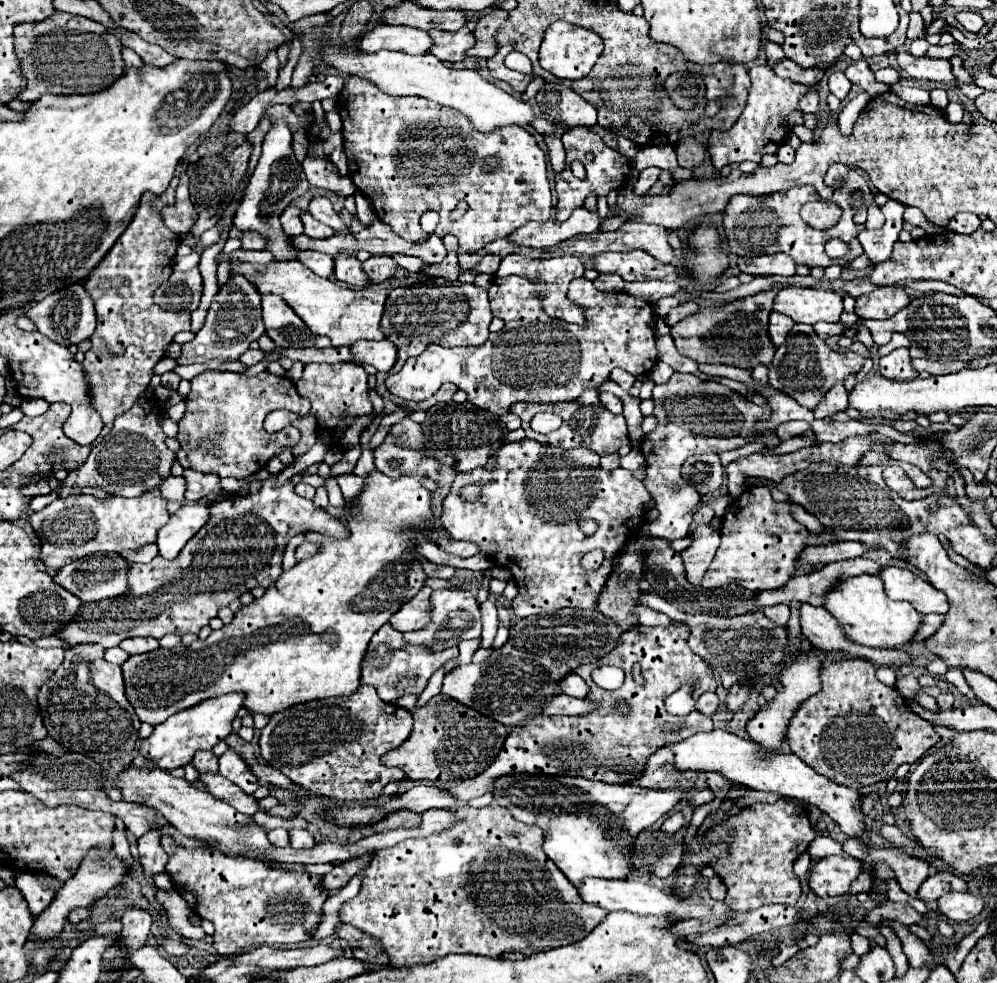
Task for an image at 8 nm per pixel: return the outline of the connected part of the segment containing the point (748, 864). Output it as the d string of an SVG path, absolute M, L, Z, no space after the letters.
M787 801L773 805L755 803L755 807L745 807L739 815L731 817L729 825L737 831L729 857L711 865L727 885L725 903L737 913L747 913L771 903L795 905L801 897L801 883L793 873L793 863L815 839L815 829L811 829L807 813Z

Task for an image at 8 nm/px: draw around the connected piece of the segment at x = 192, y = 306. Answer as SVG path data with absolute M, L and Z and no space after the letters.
M191 269L191 271L173 271L171 277L157 289L155 293L155 301L159 307L163 307L165 311L195 311L199 307L199 301L201 301L201 293L203 293L203 281L201 281L201 273L199 269Z

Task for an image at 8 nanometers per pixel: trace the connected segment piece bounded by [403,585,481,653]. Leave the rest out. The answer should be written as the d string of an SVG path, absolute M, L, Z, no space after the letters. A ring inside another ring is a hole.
M457 585L455 589L439 589L433 591L431 595L431 621L411 633L403 633L403 639L409 645L423 645L431 653L443 651L449 647L459 645L465 639L475 639L481 635L481 613L479 613L479 603L473 597L473 593L465 585Z

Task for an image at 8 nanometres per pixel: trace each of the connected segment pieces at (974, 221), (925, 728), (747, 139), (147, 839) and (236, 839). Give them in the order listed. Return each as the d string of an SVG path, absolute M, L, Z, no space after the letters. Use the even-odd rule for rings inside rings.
M957 213L947 229L949 231L955 231L955 233L963 233L963 235L971 235L973 231L977 231L981 227L981 219L975 215L975 213Z
M861 657L829 663L821 669L821 681L823 689L793 715L787 743L801 761L835 783L859 789L887 781L899 765L919 761L941 741L933 725L905 709L895 687L877 681L873 663Z
M769 65L751 67L749 77L751 91L743 113L729 131L713 131L709 137L707 151L711 155L711 163L715 165L715 169L743 161L759 163L763 155L777 153L779 145L785 143L785 139L793 133L795 125L803 125L803 111L799 109L799 99L809 91L805 85L777 77Z
M151 831L139 839L139 863L143 867L143 873L153 883L153 877L165 871L167 865L167 853L159 845L159 831Z
M129 765L127 769L119 771L119 775L113 779L113 785L121 791L123 799L129 803L139 803L157 809L175 829L189 837L197 837L203 841L217 841L219 847L229 857L247 857L243 851L247 847L269 847L269 839L263 833L261 827L257 827L251 817L241 817L229 803L213 797L207 791L199 791L197 787L189 785L185 779L177 779L167 771L161 769L143 769Z

